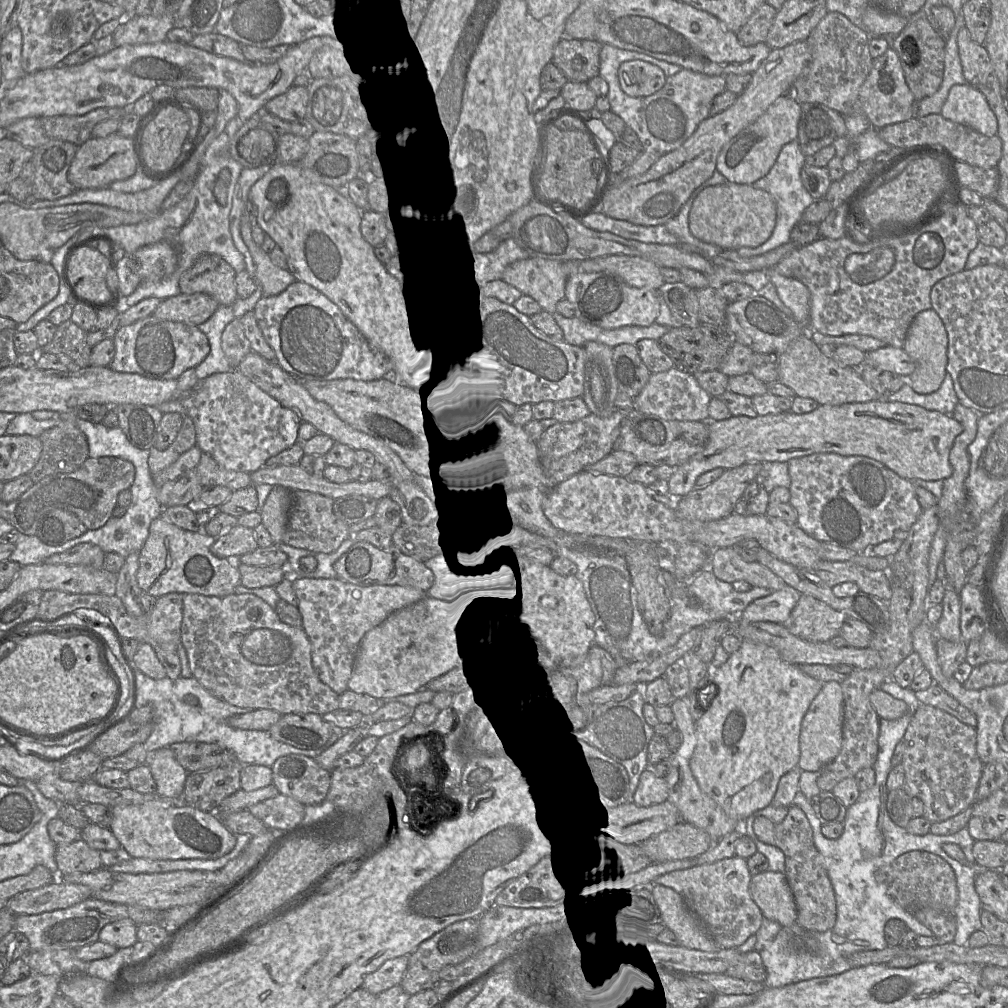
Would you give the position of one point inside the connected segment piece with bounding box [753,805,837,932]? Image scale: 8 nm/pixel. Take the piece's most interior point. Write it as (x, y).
(814, 896)

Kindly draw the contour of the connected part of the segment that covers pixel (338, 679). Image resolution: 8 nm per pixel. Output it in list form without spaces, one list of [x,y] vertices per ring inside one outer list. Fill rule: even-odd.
[[[293,577],[293,589],[298,598],[298,609],[303,629],[312,645],[312,664],[320,680],[341,695],[348,689],[356,654],[364,635],[381,624],[390,614],[427,596],[409,586],[361,586],[338,577]]]

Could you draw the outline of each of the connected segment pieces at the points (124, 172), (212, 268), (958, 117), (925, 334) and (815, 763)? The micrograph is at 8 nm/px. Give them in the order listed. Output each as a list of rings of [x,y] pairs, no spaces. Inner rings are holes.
[[[118,133],[105,138],[90,137],[77,146],[76,154],[68,171],[68,180],[76,190],[100,189],[113,182],[126,180],[138,170],[134,138],[122,137]]]
[[[203,254],[181,274],[179,288],[183,294],[204,293],[211,296],[218,305],[232,307],[238,298],[235,275],[235,270],[223,258],[215,254]]]
[[[971,84],[952,86],[940,114],[983,135],[997,135],[996,115],[984,94]]]
[[[933,308],[923,310],[914,317],[903,348],[916,363],[916,368],[909,375],[908,381],[914,391],[919,394],[930,394],[938,390],[947,373],[948,335],[941,318]]]
[[[837,681],[825,682],[806,712],[800,732],[800,759],[798,766],[805,771],[819,772],[840,752],[844,719],[844,696]]]

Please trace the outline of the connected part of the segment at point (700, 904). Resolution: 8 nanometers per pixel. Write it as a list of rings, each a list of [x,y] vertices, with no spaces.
[[[735,855],[714,863],[660,875],[648,883],[648,893],[653,886],[673,889],[682,896],[688,910],[698,919],[719,948],[738,948],[757,933],[764,921],[764,916],[751,898],[751,878],[747,860]]]

